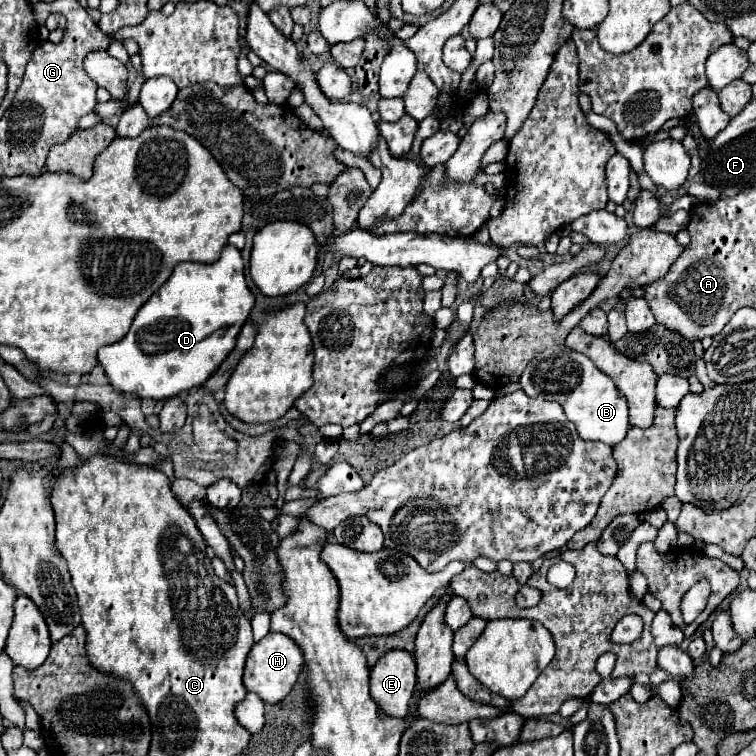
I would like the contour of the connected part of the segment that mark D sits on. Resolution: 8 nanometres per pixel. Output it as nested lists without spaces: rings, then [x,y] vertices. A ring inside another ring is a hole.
[[[231,244],[223,248],[221,258],[213,264],[181,262],[175,266],[171,278],[161,286],[161,290],[157,290],[149,302],[141,306],[129,334],[115,344],[99,348],[99,364],[105,368],[109,384],[139,398],[165,400],[207,382],[223,364],[223,358],[227,358],[227,354],[235,348],[237,334],[255,306],[255,296],[247,286],[243,270],[241,252]]]

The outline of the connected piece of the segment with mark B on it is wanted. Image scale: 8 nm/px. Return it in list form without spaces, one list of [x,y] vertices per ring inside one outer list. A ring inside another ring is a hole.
[[[551,346],[539,354],[523,372],[519,384],[527,396],[559,402],[567,420],[575,424],[579,436],[585,440],[599,440],[607,446],[617,446],[629,430],[629,410],[625,396],[587,356],[573,352],[567,346]]]

